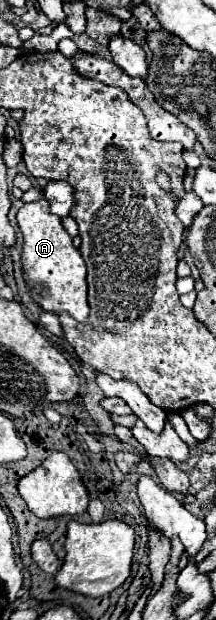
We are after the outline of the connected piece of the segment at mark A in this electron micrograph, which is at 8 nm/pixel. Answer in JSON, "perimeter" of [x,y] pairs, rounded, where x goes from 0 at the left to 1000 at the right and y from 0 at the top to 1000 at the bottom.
{"perimeter":[[[213,321],[120,327],[83,340],[83,366],[102,373],[102,411],[93,427],[111,453],[130,460],[130,476],[194,502],[231,505],[324,505],[352,518],[407,518],[407,485],[398,485],[398,427],[361,402],[333,395],[333,382],[278,360],[278,350],[231,344]]]}

